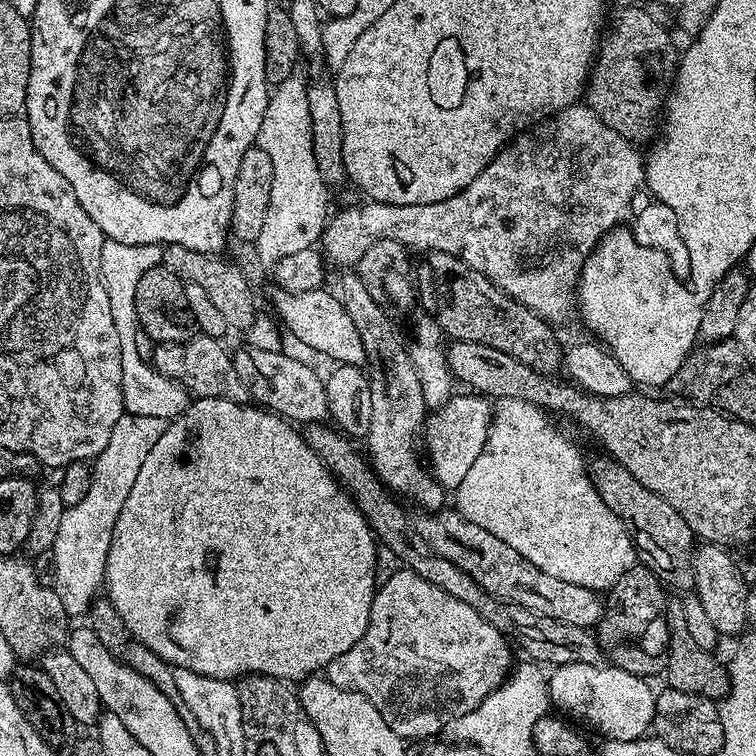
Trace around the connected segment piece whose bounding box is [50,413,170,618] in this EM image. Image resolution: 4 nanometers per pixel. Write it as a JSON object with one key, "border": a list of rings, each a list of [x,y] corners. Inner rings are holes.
{"border":[[[124,413],[114,424],[110,441],[102,454],[91,465],[91,484],[87,494],[78,504],[65,507],[58,527],[55,542],[51,546],[55,562],[53,588],[69,617],[87,615],[92,603],[103,587],[106,557],[109,554],[110,538],[122,503],[130,494],[143,462],[151,447],[162,438],[169,421],[164,418],[143,417]]]}

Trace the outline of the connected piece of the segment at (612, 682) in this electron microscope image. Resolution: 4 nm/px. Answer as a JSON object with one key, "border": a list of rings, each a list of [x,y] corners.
{"border":[[[607,662],[558,664],[551,672],[547,677],[549,701],[555,707],[557,704],[565,708],[573,721],[585,720],[594,731],[605,736],[605,741],[629,744],[632,740],[641,739],[651,729],[656,713],[657,693],[652,692],[648,685],[651,683],[645,677],[614,668]]]}

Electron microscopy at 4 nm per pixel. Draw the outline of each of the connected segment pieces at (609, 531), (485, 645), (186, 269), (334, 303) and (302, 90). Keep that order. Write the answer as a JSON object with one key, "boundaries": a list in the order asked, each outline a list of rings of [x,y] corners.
{"boundaries":[[[[500,400],[495,405],[482,454],[478,454],[474,466],[454,490],[454,507],[482,530],[490,530],[494,538],[502,538],[506,546],[518,550],[538,570],[554,574],[562,582],[574,582],[574,586],[607,590],[637,563],[638,549],[627,526],[602,502],[592,485],[585,457],[580,457],[579,450],[546,417],[543,408],[535,408],[530,402]]],[[[406,567],[399,571],[385,580],[383,577],[372,603],[366,634],[346,654],[338,654],[329,662],[326,679],[342,690],[362,694],[386,718],[386,726],[394,734],[411,742],[423,736],[439,737],[436,735],[443,733],[449,724],[470,715],[491,692],[498,690],[514,667],[514,648],[508,637],[494,630],[474,606],[466,606],[454,594],[446,594],[446,590],[434,586],[434,582],[426,582],[426,578],[418,578]]],[[[165,244],[163,250],[163,268],[170,270],[170,274],[184,281],[185,285],[194,283],[195,286],[202,286],[210,300],[214,302],[214,307],[222,310],[222,318],[226,318],[229,329],[248,328],[255,322],[256,300],[252,297],[252,288],[238,265],[223,260],[225,258],[223,255],[190,250],[177,244]]],[[[273,287],[271,291],[272,304],[287,332],[295,334],[301,342],[314,346],[314,350],[321,357],[329,356],[336,360],[332,362],[337,365],[360,366],[365,363],[362,338],[335,291],[328,292],[327,287],[306,290],[303,294],[294,294],[277,287]]],[[[300,74],[286,78],[286,82],[275,85],[268,97],[268,105],[262,114],[262,126],[256,135],[255,147],[266,150],[270,162],[274,165],[274,182],[270,185],[270,206],[266,206],[266,222],[262,234],[254,241],[256,256],[267,266],[275,266],[286,254],[295,254],[297,250],[313,247],[324,235],[324,226],[330,219],[328,212],[328,190],[324,173],[318,170],[312,145],[312,127],[310,126],[309,85],[304,84]]]]}

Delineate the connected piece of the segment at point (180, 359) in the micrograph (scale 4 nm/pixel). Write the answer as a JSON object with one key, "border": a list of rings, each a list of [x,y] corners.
{"border":[[[197,334],[186,342],[156,344],[150,363],[163,376],[170,378],[176,384],[181,384],[188,392],[189,397],[197,400],[226,398],[243,404],[246,400],[246,393],[240,383],[234,382],[236,371],[232,365],[229,349],[224,349],[224,346],[221,341],[214,339],[213,336]]]}

